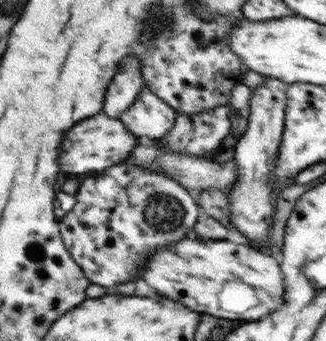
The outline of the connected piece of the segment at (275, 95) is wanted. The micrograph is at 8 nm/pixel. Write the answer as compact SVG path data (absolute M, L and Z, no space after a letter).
M268 77L262 84L253 88L249 102L247 129L232 146L235 153L234 160L238 164L238 179L226 195L230 201L230 224L246 238L252 239L255 244L251 246L260 251L265 247L263 244L270 234L270 224L274 214L274 208L270 204L270 192L274 192L274 187L264 182L270 180L270 172L274 173L276 160L281 155L280 138L282 132L285 132L284 108L288 107L286 102L288 94L284 92L287 92L286 84L274 77Z

